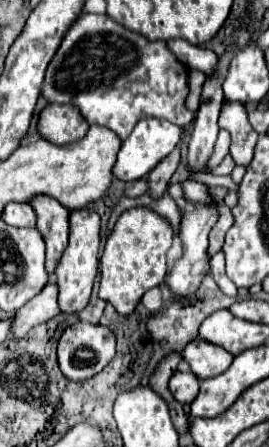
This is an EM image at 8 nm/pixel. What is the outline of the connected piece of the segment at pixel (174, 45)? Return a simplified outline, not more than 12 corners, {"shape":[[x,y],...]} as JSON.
{"shape":[[184,39],[168,43],[178,61],[206,75],[214,73],[218,57],[210,49]]}

